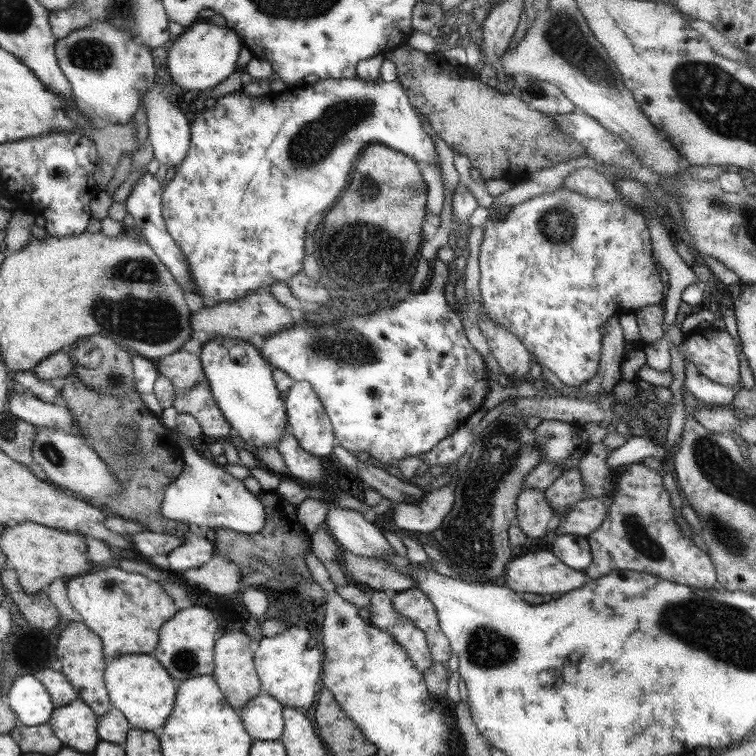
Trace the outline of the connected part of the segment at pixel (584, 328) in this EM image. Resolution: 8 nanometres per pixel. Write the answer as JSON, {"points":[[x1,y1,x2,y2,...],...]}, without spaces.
{"points":[[562,186,511,207,511,210,505,214,502,220,493,218,490,224,487,216,488,209,481,208,478,205,471,212,471,216,467,218,470,227,489,226,483,230,482,241,478,248,478,268,480,273,478,288,481,306,483,306,482,310,484,310,488,318,491,318,497,324,497,327,501,327,501,329,517,336,520,343,532,353,536,362,540,366,545,366,549,372,553,372,565,386,577,387,587,382,590,378,596,376,601,361,601,346,597,346,601,342,599,326,607,321,609,317,634,313,635,310,641,310,645,306,657,306,659,300,661,300,661,282,659,282,659,274,657,274,657,270,653,266,655,258,651,258,652,244,649,244,649,232,647,232,647,226,643,222,643,216,637,214,635,209,623,206,619,197,611,202,603,202,596,198,587,198,583,194,577,194,576,191,567,190]]}

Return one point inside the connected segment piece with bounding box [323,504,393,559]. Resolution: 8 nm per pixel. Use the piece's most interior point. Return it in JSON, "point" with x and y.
{"point":[352,534]}

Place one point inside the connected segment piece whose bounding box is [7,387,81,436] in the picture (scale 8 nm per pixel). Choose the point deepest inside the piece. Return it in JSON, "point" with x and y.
{"point":[31,410]}

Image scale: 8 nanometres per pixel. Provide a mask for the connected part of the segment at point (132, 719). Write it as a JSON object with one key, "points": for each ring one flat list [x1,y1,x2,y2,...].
{"points":[[123,654,110,658,105,667,105,686,113,706,124,714,133,729,158,733,175,705,177,683,147,654]]}

